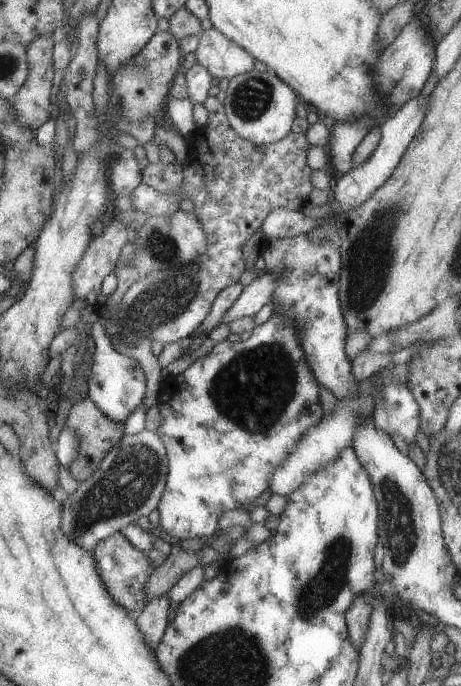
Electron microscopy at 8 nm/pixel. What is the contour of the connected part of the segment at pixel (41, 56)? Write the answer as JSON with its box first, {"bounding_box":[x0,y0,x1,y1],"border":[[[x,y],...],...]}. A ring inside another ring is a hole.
{"bounding_box":[10,32,56,131],"border":[[[54,32],[50,34],[42,34],[42,36],[36,36],[35,40],[28,46],[27,58],[28,58],[28,78],[27,82],[24,82],[24,86],[18,90],[17,94],[10,99],[14,110],[16,110],[16,120],[30,128],[30,130],[38,131],[38,129],[49,120],[51,116],[51,100],[53,78],[55,74],[54,69],[54,46],[56,40],[54,40]]]}

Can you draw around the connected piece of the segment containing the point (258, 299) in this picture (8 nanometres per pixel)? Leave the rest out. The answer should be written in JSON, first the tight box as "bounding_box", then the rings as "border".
{"bounding_box":[221,270,276,324],"border":[[[264,270],[260,278],[255,278],[250,286],[244,288],[238,301],[224,314],[221,324],[233,322],[236,318],[254,317],[270,302],[274,286],[276,278]]]}

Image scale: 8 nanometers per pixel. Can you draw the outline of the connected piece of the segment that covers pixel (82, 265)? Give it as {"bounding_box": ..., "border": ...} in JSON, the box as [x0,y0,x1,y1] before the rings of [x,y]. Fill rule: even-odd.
{"bounding_box":[72,218,130,305],"border":[[[117,218],[106,224],[104,232],[100,236],[92,238],[92,242],[88,244],[84,256],[80,258],[80,262],[76,264],[76,268],[72,272],[72,286],[74,286],[74,296],[77,299],[76,305],[81,301],[88,305],[96,305],[96,300],[101,294],[104,278],[106,278],[106,274],[115,271],[122,248],[130,241],[130,236],[129,227]]]}

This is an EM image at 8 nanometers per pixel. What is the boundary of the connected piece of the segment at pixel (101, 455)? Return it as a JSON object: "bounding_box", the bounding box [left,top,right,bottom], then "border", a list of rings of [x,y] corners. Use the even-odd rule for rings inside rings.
{"bounding_box":[68,395,125,482],"border":[[[88,395],[83,400],[74,403],[68,416],[68,428],[72,428],[76,432],[76,436],[80,440],[80,448],[78,448],[76,460],[68,466],[70,474],[79,482],[89,478],[100,462],[105,459],[106,454],[125,436],[124,427],[125,422],[110,420]]]}

